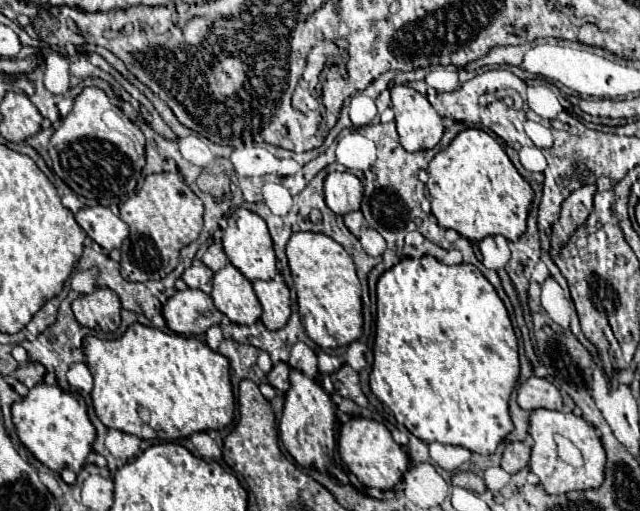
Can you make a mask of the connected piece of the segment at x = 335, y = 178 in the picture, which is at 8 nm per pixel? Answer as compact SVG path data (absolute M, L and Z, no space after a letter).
M329 172L325 178L325 202L327 206L343 216L359 210L363 198L363 184L351 172Z

